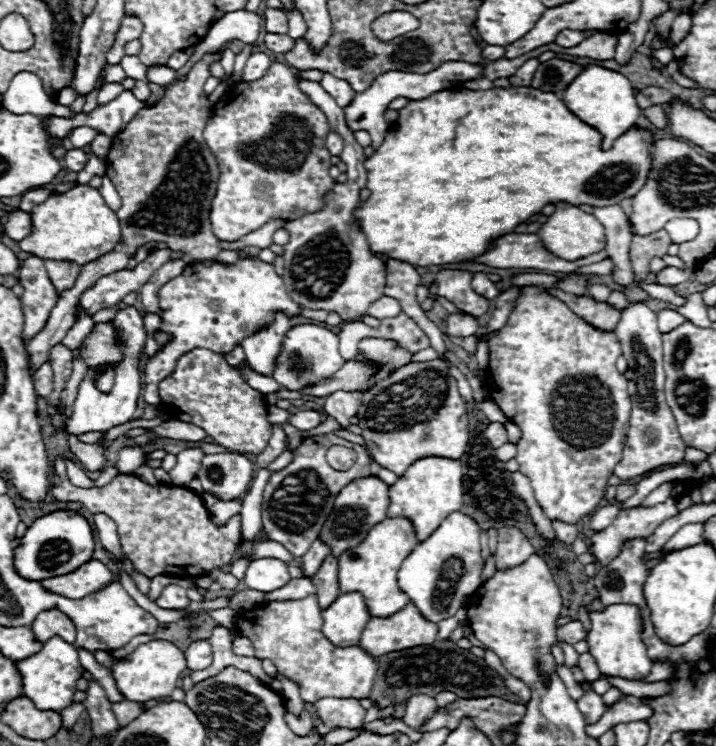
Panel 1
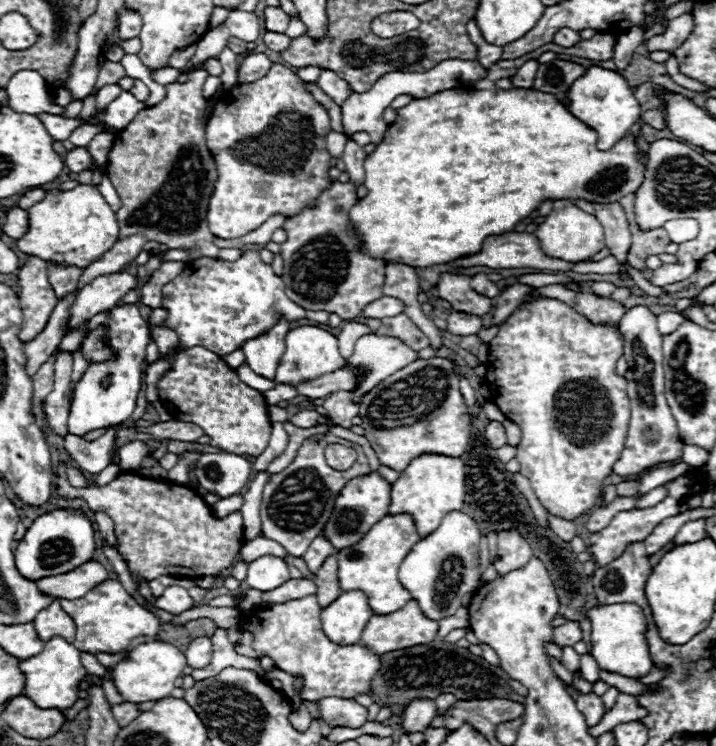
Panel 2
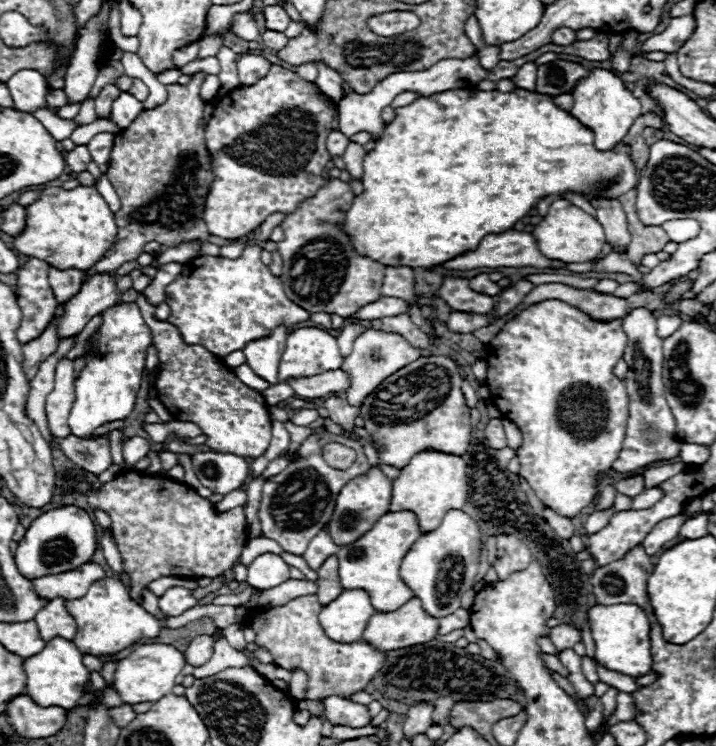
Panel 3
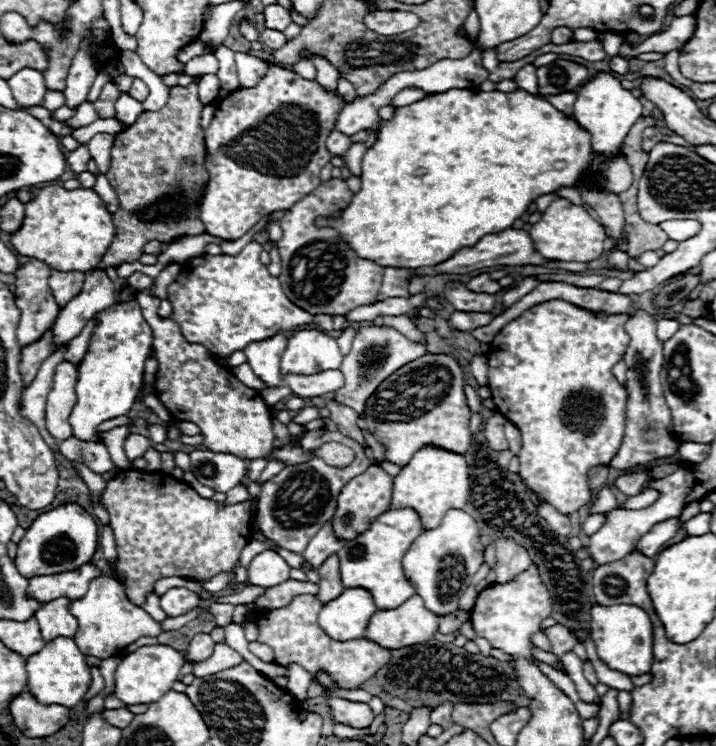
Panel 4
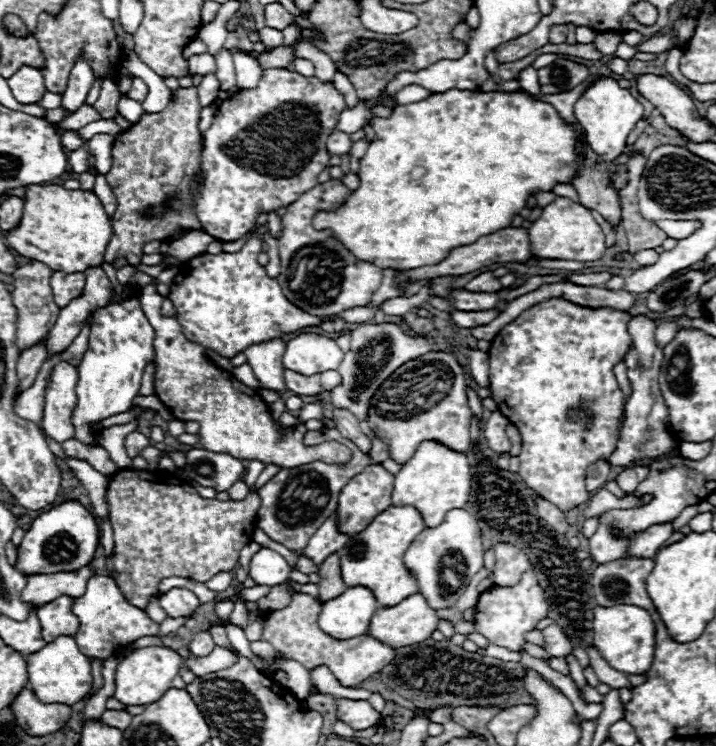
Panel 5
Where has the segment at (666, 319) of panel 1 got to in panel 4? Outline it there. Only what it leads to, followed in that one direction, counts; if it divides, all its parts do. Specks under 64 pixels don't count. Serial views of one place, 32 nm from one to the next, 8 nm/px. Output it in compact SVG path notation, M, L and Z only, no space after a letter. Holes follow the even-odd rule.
M658 320L658 330L656 330L656 334L658 334L658 340L660 342L666 342L666 340L670 340L674 334L676 334L676 330L678 330L678 322L676 320Z

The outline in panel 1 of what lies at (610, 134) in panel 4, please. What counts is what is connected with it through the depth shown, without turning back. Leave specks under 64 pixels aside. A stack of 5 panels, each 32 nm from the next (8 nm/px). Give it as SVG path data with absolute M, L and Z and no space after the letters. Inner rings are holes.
M594 64L586 66L582 74L574 78L572 86L568 86L566 92L562 94L562 100L566 102L568 110L574 112L574 116L578 116L592 128L598 128L598 132L602 134L602 148L606 150L614 144L616 138L622 136L622 132L630 130L640 116L640 106L634 98L634 88L630 86L628 78L622 76L620 72Z

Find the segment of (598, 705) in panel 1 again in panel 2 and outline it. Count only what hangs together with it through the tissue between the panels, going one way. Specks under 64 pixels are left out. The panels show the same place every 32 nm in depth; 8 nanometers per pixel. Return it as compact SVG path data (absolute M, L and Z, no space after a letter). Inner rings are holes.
M596 694L578 696L576 704L578 704L578 710L584 714L588 728L594 726L594 724L598 724L602 720L602 716L604 716L604 704L600 702L600 698Z

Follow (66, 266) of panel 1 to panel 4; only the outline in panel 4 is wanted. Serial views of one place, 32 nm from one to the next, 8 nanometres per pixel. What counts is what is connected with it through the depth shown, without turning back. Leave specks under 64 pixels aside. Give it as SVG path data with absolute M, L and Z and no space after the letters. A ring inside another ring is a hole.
M52 270L48 282L50 282L52 294L54 294L58 306L64 308L74 296L78 296L82 292L84 274L82 272L58 272L58 270Z

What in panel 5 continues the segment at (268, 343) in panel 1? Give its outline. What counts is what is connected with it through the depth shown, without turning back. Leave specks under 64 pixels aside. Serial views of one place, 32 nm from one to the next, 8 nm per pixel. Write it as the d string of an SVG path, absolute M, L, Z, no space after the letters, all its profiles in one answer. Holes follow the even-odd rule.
M276 338L266 344L256 344L244 350L248 358L248 366L252 368L260 386L278 394L286 390L284 376L282 376L284 350L286 350L286 342L282 338Z

